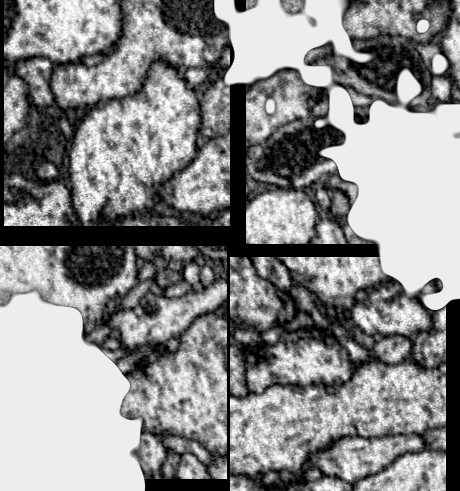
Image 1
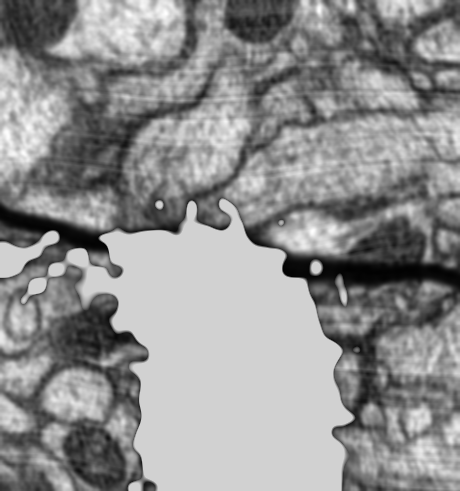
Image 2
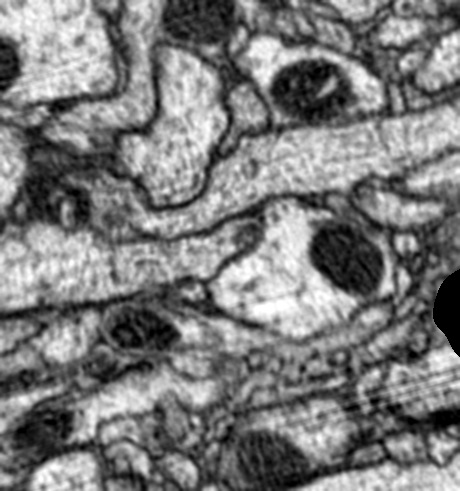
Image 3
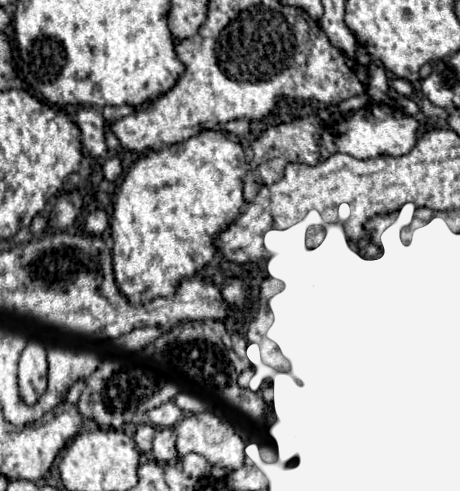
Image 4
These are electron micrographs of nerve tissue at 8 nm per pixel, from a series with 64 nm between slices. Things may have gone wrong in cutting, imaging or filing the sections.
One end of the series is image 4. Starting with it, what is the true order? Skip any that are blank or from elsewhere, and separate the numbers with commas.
4, 1, 2, 3

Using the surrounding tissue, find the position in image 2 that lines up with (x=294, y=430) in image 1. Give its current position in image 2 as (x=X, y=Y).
(x=370, y=152)

